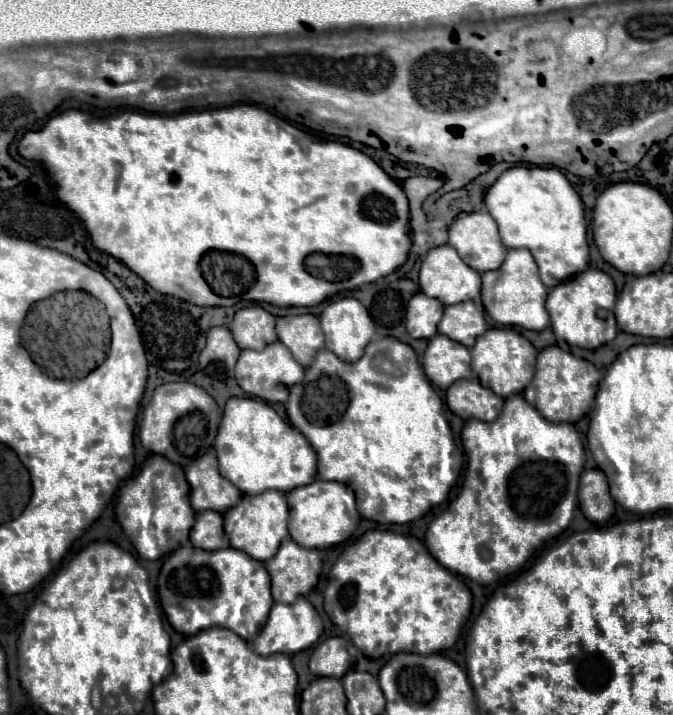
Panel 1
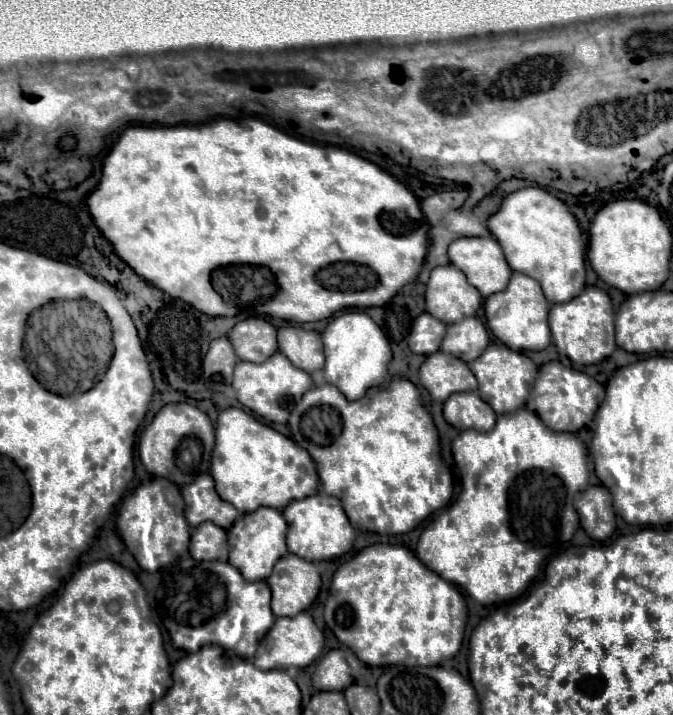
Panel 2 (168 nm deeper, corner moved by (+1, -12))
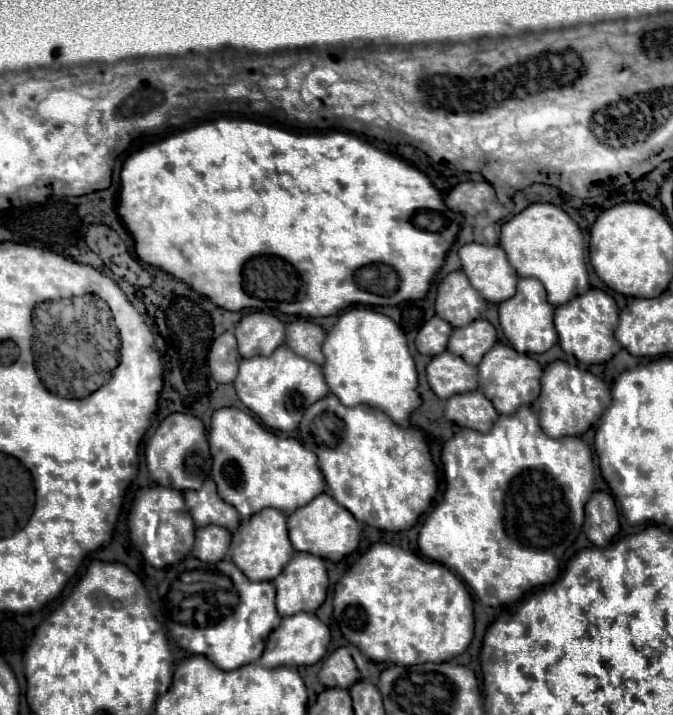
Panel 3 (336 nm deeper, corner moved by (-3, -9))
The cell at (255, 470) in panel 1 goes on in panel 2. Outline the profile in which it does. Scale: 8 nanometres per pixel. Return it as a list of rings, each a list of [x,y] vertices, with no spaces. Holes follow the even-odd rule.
[[[227,408],[219,412],[215,438],[211,456],[215,490],[239,512],[255,512],[261,506],[283,510],[291,500],[303,500],[303,496],[313,496],[319,490],[319,476],[309,452],[245,410]]]

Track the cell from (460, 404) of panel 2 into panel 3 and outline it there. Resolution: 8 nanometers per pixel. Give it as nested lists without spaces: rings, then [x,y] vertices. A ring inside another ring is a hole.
[[[467,391],[467,393],[453,395],[447,401],[445,415],[449,421],[457,425],[469,427],[481,433],[487,433],[493,427],[495,419],[499,417],[491,401],[487,401],[487,397],[481,391]]]

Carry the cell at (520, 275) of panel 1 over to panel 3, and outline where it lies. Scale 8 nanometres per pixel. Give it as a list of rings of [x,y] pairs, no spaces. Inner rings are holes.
[[[523,277],[519,279],[517,293],[511,299],[499,303],[499,323],[508,342],[519,353],[545,353],[557,343],[557,333],[553,327],[553,311],[555,307],[549,305],[541,281],[533,277]]]

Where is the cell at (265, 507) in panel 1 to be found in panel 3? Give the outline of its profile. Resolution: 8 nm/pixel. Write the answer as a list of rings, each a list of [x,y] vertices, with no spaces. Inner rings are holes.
[[[263,509],[259,513],[255,513],[233,535],[231,553],[233,553],[233,563],[247,575],[247,579],[251,579],[251,581],[273,581],[281,573],[283,565],[287,565],[287,561],[295,553],[291,547],[291,541],[287,537],[285,513],[279,509]]]

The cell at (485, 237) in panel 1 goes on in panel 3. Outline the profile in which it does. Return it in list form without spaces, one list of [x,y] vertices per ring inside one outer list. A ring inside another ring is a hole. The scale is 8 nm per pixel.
[[[467,243],[459,249],[459,259],[463,273],[467,273],[471,285],[479,289],[483,299],[501,303],[515,295],[517,273],[499,245]]]

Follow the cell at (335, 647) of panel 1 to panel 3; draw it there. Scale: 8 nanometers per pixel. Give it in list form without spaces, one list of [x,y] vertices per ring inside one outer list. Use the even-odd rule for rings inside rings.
[[[347,647],[335,649],[323,661],[317,677],[325,687],[339,687],[339,689],[349,689],[355,681],[359,681],[359,671],[349,655],[349,649]]]

